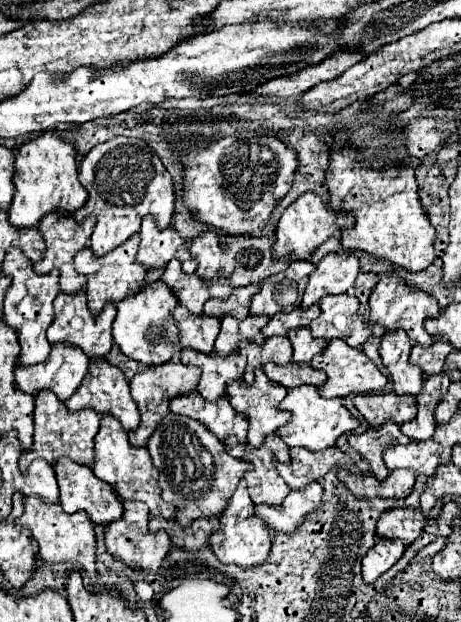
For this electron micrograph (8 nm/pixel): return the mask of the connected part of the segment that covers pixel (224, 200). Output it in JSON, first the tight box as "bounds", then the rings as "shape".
{"bounds":[180,130,298,236],"shape":[[[240,130],[236,134],[224,136],[222,140],[210,144],[208,148],[192,146],[184,156],[180,156],[180,164],[184,168],[184,204],[194,214],[198,222],[220,228],[220,236],[248,236],[256,230],[262,230],[268,222],[280,200],[288,194],[294,174],[298,170],[296,150],[272,134]]]}

